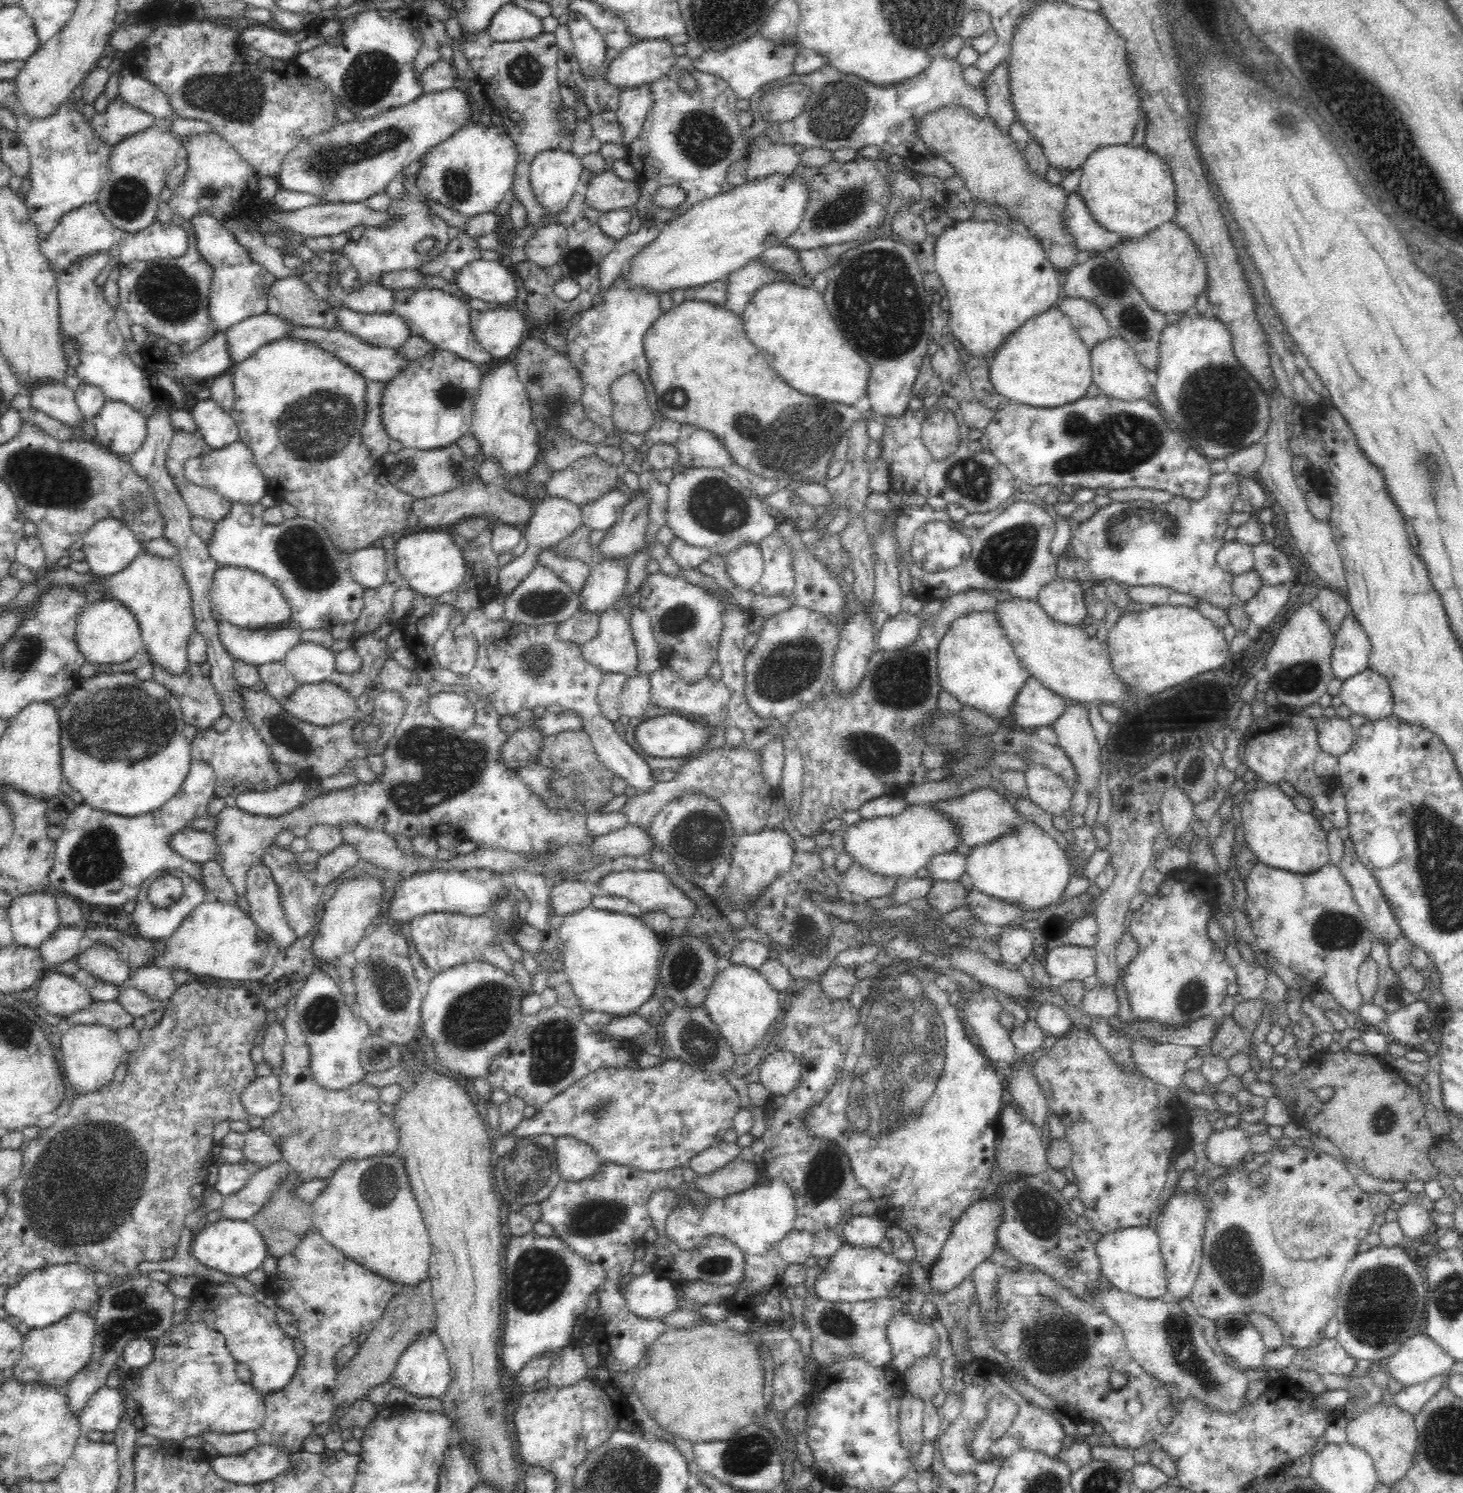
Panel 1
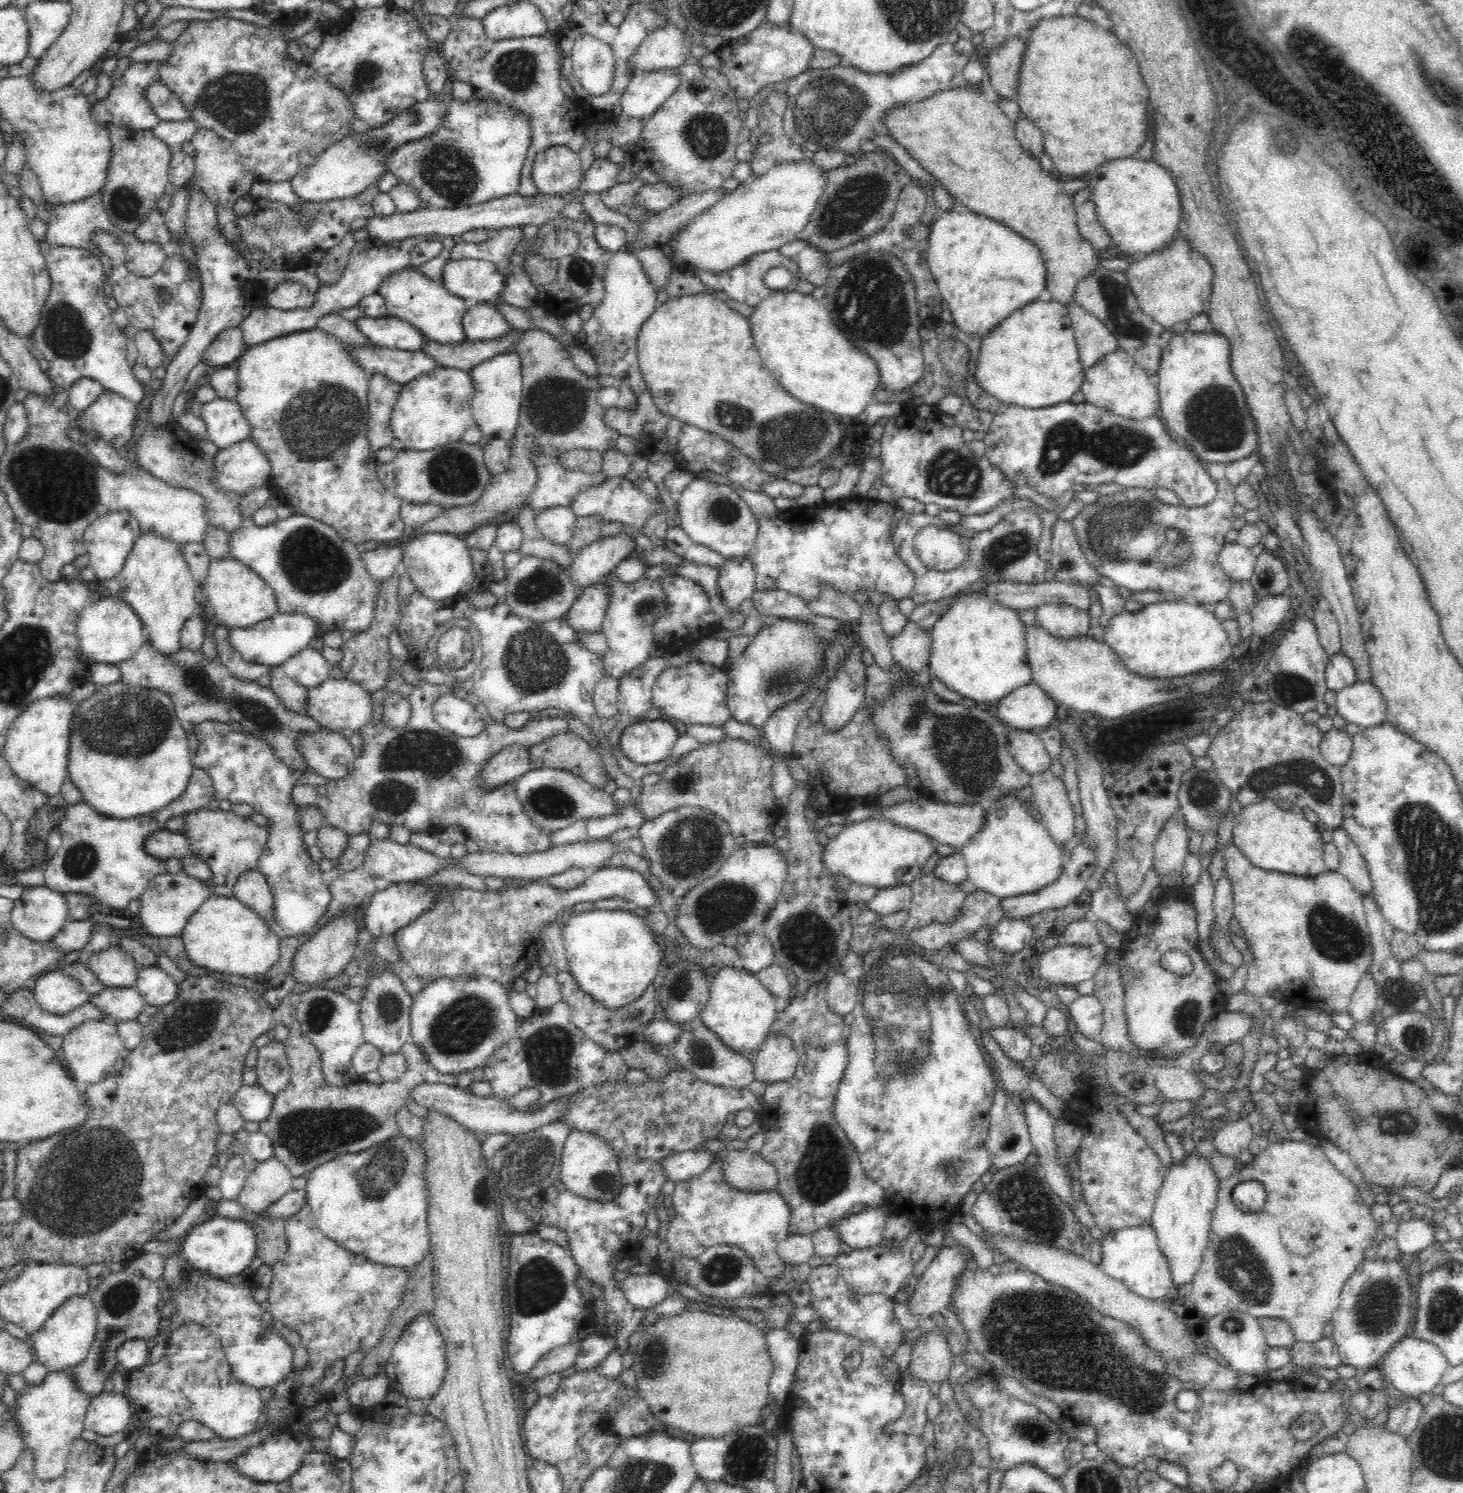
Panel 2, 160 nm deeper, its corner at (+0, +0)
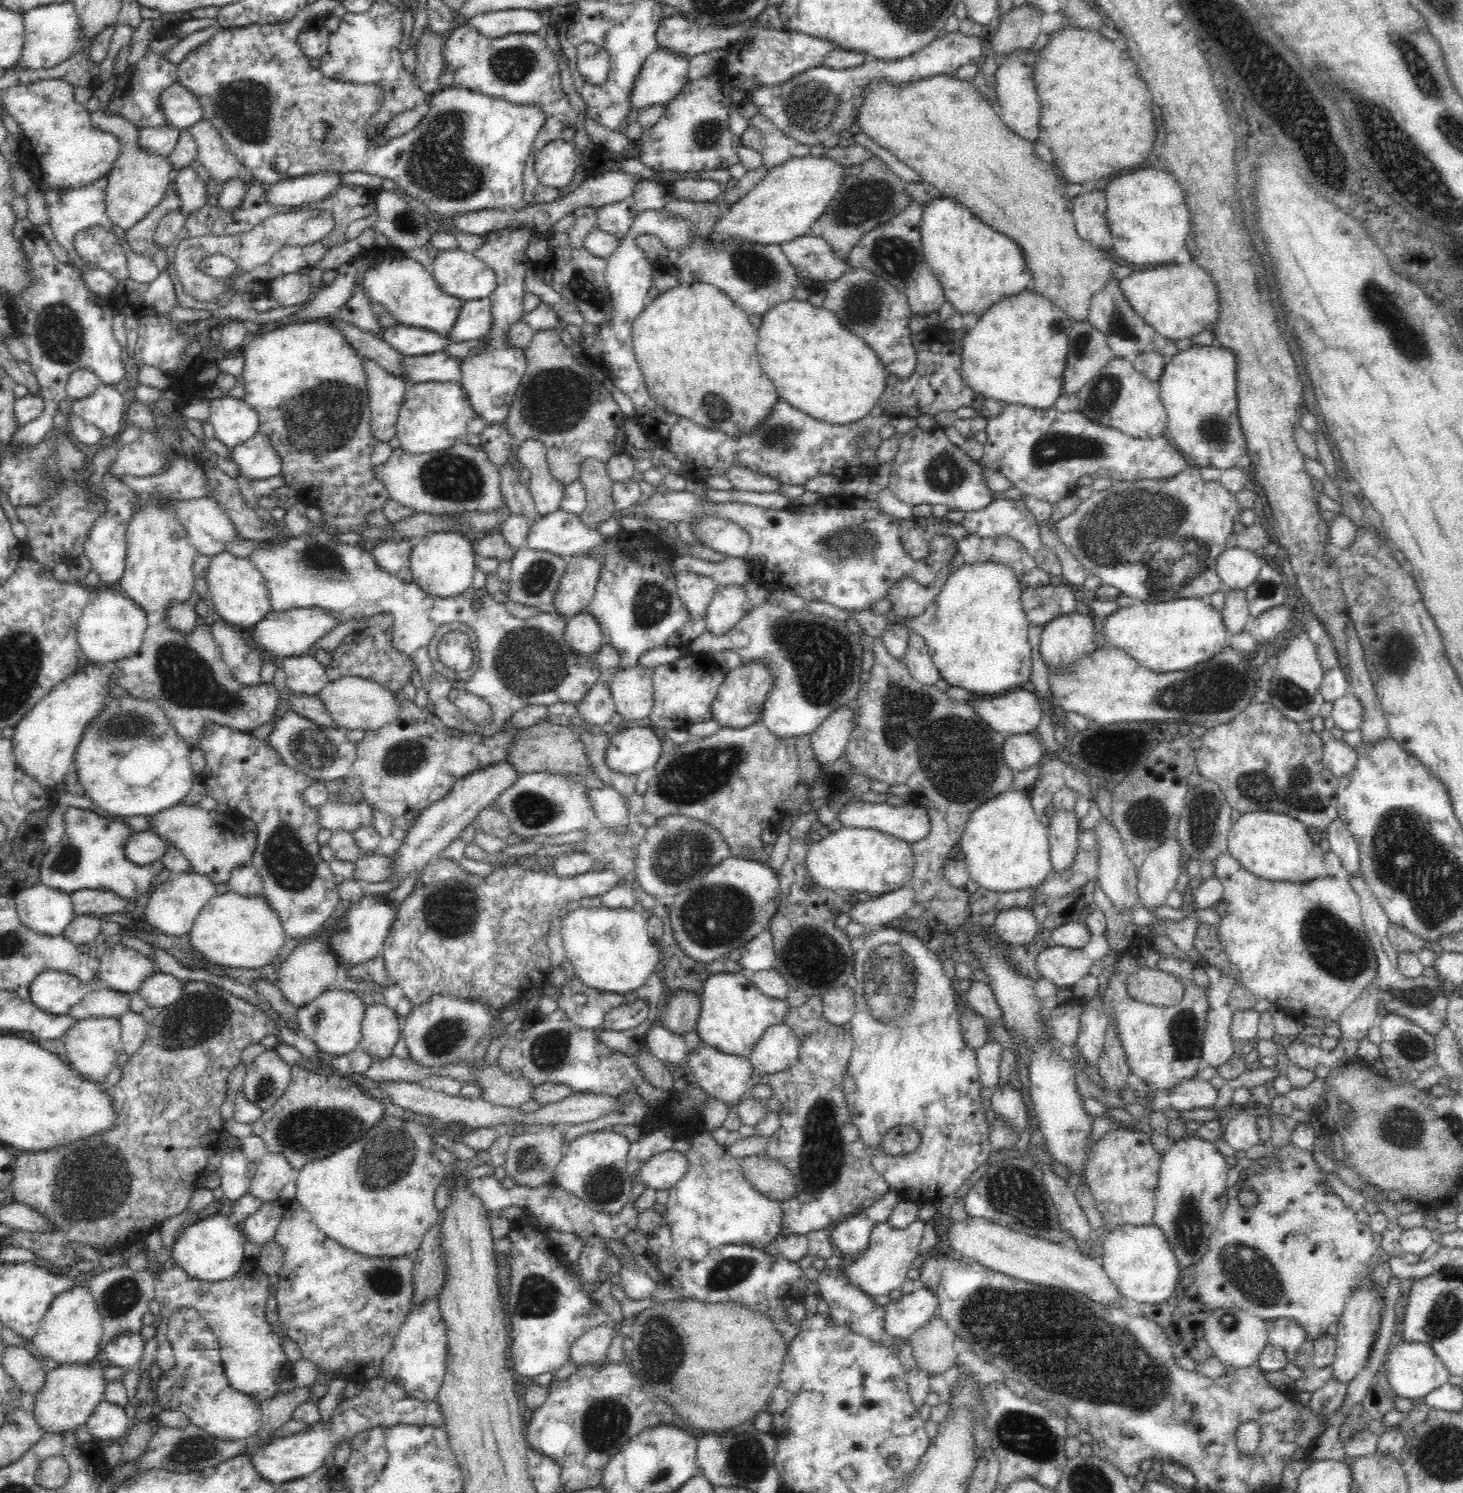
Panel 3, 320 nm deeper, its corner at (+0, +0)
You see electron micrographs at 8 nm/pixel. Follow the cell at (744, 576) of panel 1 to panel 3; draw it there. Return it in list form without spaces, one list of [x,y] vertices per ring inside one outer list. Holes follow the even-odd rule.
[[[719,587],[704,618],[705,632],[716,636],[726,634],[744,615],[747,601],[744,587]]]

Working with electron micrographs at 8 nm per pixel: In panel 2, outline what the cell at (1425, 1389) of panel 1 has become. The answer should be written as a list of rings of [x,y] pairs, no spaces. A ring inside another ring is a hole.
[[[1407,1397],[1403,1404],[1389,1409],[1389,1416],[1385,1423],[1388,1430],[1398,1433],[1407,1440],[1417,1428],[1422,1415],[1425,1398]]]

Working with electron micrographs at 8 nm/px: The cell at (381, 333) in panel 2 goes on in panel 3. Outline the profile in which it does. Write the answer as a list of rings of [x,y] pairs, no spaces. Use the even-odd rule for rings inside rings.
[[[402,324],[382,330],[381,338],[403,356],[424,356],[444,352],[451,343],[449,337],[426,328]]]

